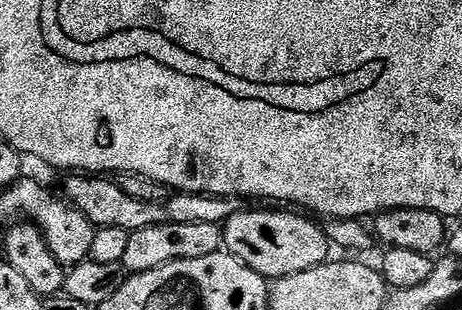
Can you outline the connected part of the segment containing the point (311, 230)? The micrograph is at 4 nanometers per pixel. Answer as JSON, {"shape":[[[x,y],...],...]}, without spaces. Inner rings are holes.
{"shape":[[[281,207],[261,208],[265,209],[238,208],[237,212],[223,222],[223,245],[231,256],[247,263],[247,267],[251,267],[260,277],[266,279],[295,275],[299,271],[324,265],[330,260],[330,239],[316,220]]]}

